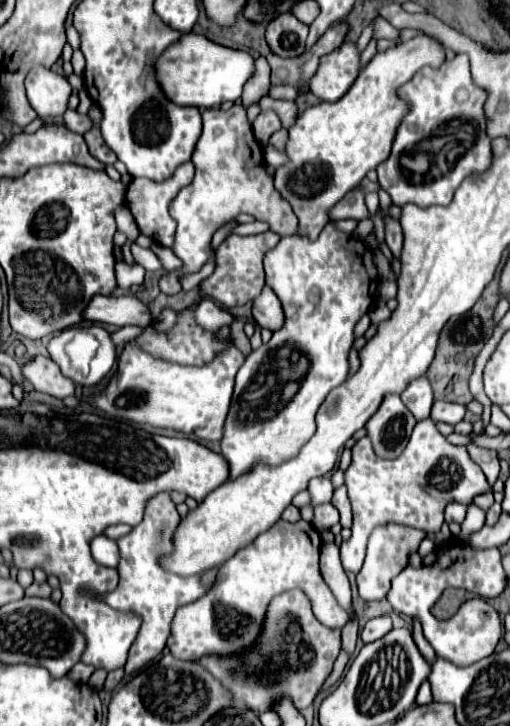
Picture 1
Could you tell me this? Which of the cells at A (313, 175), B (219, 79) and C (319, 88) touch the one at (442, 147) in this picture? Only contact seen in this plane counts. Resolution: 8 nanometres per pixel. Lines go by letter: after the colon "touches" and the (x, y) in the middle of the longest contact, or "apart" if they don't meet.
A: touches (405, 105)
B: apart
C: apart

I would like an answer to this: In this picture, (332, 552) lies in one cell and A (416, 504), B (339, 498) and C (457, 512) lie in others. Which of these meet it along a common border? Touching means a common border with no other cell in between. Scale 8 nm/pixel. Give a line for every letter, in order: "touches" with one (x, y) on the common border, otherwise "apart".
A: touches (341, 560)
B: apart
C: apart

